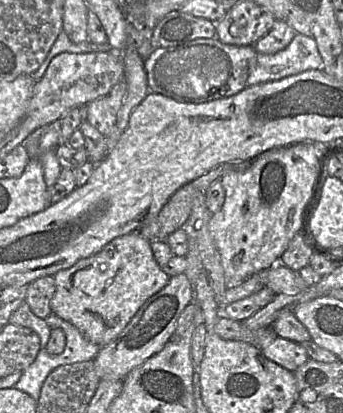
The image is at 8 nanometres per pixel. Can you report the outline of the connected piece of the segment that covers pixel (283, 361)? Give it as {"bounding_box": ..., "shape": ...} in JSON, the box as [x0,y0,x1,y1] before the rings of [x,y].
{"bounding_box":[261,336,310,372],"shape":[[[279,336],[261,351],[267,359],[290,372],[295,372],[310,359],[301,344],[283,339]]]}

